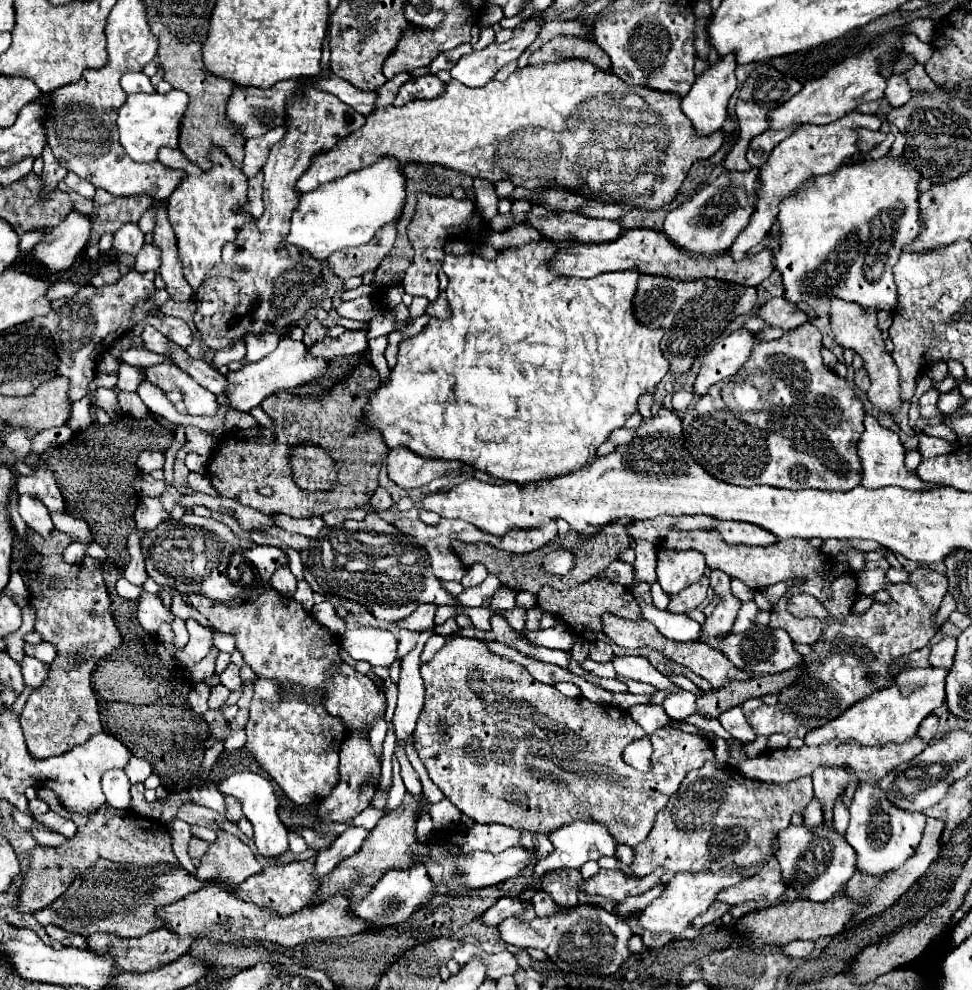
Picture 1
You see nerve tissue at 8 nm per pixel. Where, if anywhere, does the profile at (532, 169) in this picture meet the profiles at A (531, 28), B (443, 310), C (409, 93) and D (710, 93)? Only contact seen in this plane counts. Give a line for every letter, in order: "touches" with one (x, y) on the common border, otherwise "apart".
A: touches (472, 86)
B: apart
C: touches (421, 98)
D: touches (690, 123)

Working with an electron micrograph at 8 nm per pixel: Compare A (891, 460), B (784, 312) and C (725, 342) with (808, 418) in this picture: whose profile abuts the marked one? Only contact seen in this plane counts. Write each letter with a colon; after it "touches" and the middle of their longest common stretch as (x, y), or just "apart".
A: touches (857, 452)
B: touches (797, 326)
C: touches (732, 375)

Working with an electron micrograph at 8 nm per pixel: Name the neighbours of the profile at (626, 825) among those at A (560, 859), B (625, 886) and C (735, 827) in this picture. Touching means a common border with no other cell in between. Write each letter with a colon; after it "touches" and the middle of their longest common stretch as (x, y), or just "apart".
A: touches (592, 822)
B: apart
C: touches (669, 798)

